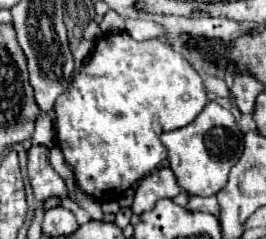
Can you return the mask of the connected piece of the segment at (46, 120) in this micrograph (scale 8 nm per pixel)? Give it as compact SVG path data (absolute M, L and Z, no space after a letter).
M45 112L37 118L35 122L35 134L33 134L35 144L45 144L45 146L55 146L57 134L55 134L55 112Z

